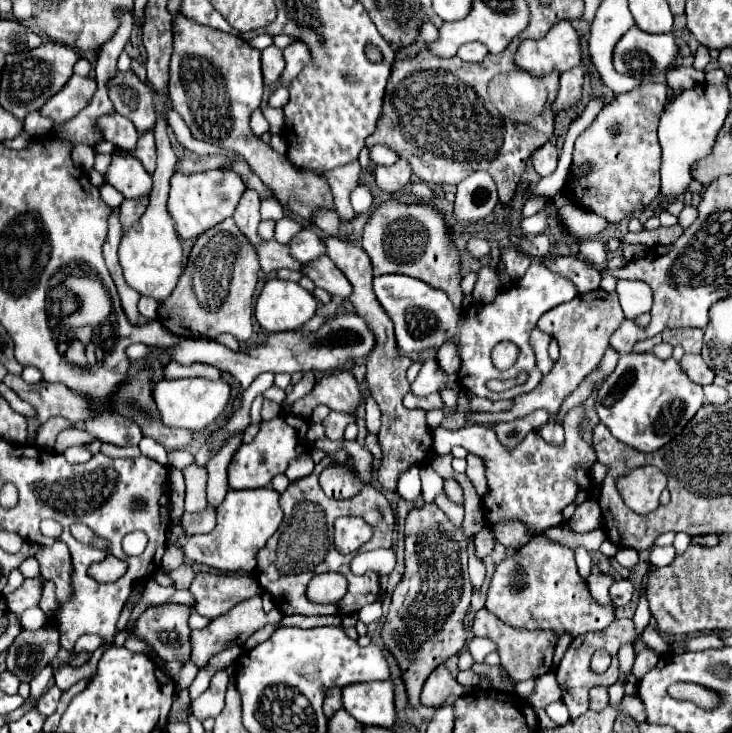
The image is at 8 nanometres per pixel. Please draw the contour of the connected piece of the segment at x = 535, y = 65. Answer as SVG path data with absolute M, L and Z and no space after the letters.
M560 20L556 26L550 28L550 32L542 40L522 40L518 50L516 50L514 62L522 70L526 70L530 74L536 74L536 76L546 76L546 74L552 74L554 70L558 70L558 72L572 70L574 66L582 64L578 34L568 20Z

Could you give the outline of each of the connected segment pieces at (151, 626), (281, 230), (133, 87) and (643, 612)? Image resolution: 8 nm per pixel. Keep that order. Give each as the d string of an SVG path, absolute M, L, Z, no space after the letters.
M162 604L162 606L150 606L148 610L144 610L138 620L134 622L132 628L132 636L144 640L164 662L170 660L180 660L184 662L184 668L180 670L178 676L178 688L188 688L192 684L192 680L196 678L198 668L192 666L190 662L190 628L188 628L188 616L190 616L192 608L184 606L184 604Z
M282 218L282 220L276 222L274 238L276 238L278 242L286 242L286 244L288 244L288 242L290 242L302 228L304 228L304 226L298 224L298 222L294 222L292 218Z
M132 70L116 72L108 84L114 110L134 122L138 132L152 130L156 124L154 92Z
M640 592L638 608L636 608L636 614L634 614L634 624L636 624L635 643L640 638L640 632L648 626L648 620L650 620L650 610L648 610L648 604L646 604L646 596L644 596L644 592Z

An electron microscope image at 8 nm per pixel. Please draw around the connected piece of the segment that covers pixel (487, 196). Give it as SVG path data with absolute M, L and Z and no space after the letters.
M476 172L458 184L452 216L458 222L476 222L488 216L494 210L496 202L498 194L494 180L484 172Z

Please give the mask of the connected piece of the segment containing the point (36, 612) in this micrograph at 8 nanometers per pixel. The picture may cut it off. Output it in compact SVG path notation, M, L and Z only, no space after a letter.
M38 606L27 609L20 619L22 628L26 630L37 630L44 626L47 621L47 616Z

